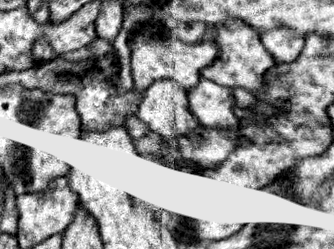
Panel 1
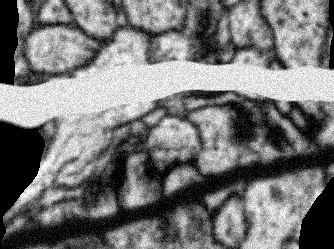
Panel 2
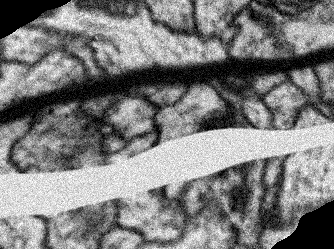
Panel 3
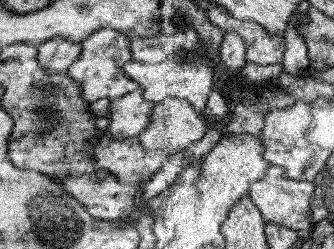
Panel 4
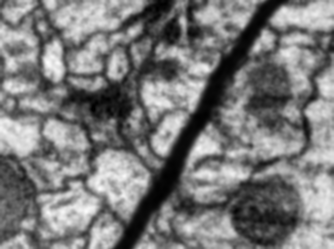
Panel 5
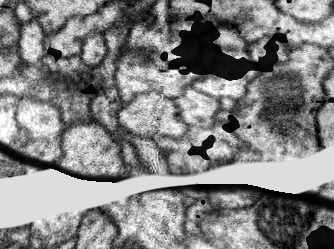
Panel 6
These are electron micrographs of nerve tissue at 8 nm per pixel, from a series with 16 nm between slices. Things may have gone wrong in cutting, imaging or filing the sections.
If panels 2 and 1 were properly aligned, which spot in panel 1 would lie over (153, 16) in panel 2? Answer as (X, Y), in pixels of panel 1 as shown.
(63, 128)

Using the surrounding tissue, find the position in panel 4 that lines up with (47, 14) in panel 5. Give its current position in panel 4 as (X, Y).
(298, 6)

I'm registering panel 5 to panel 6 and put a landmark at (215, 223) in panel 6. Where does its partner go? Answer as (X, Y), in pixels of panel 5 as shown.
(187, 222)

